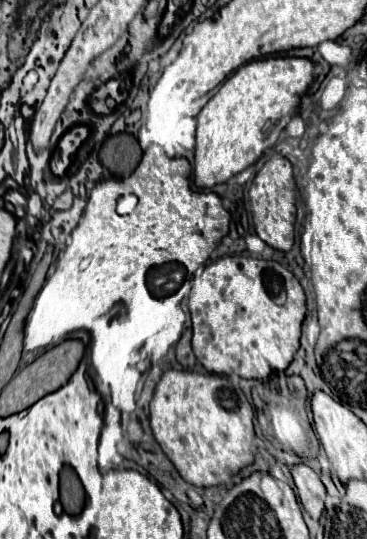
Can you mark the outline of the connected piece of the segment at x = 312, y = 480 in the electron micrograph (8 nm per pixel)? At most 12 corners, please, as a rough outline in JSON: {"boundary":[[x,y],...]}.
{"boundary":[[306,464],[292,466],[298,496],[314,520],[324,512],[320,476]]}

